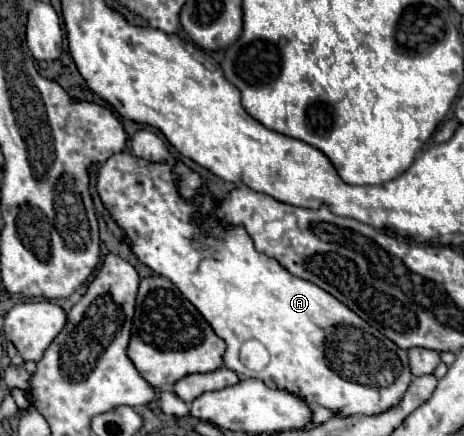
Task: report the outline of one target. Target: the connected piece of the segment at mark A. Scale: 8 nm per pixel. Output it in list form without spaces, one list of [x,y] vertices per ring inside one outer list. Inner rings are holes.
[[[119,152],[119,154],[111,156],[105,164],[99,166],[97,192],[99,192],[99,196],[101,196],[103,204],[105,204],[105,208],[111,212],[113,220],[125,230],[125,234],[127,234],[127,238],[129,238],[129,242],[131,242],[133,254],[135,254],[143,264],[147,264],[153,272],[157,272],[157,274],[169,278],[169,280],[181,290],[181,294],[185,294],[185,298],[201,312],[201,316],[209,322],[209,326],[213,328],[213,332],[227,344],[227,350],[225,350],[225,354],[223,354],[223,362],[225,362],[227,368],[231,368],[233,372],[243,374],[243,376],[247,376],[247,378],[259,378],[259,380],[265,382],[265,386],[269,386],[269,388],[275,386],[275,388],[279,388],[279,390],[293,392],[293,394],[297,394],[299,398],[303,398],[309,406],[315,406],[315,404],[317,404],[317,406],[329,408],[329,410],[333,410],[335,416],[339,416],[339,418],[347,418],[349,414],[383,414],[385,410],[393,410],[393,406],[397,406],[397,402],[401,402],[405,390],[409,388],[409,382],[413,380],[413,374],[411,374],[411,370],[409,370],[407,352],[401,350],[397,344],[393,344],[389,338],[385,338],[379,330],[375,330],[373,326],[369,326],[363,318],[359,318],[359,316],[357,316],[353,310],[349,310],[345,304],[341,304],[335,296],[331,296],[329,292],[321,290],[319,286],[315,286],[315,284],[311,284],[311,282],[307,282],[307,280],[295,278],[293,274],[289,274],[287,270],[283,270],[273,258],[269,258],[269,256],[257,252],[257,250],[253,248],[253,240],[249,238],[249,234],[247,234],[243,228],[229,228],[229,226],[225,226],[225,228],[221,228],[221,234],[215,232],[215,236],[213,236],[213,234],[207,234],[207,236],[205,236],[205,234],[203,234],[203,228],[201,228],[199,224],[193,224],[193,222],[191,222],[191,218],[195,216],[197,206],[191,204],[191,202],[185,202],[185,200],[177,194],[175,176],[171,174],[171,166],[169,166],[169,164],[151,164],[151,162],[145,162],[145,160],[137,160],[137,158],[131,156],[131,154]],[[253,338],[259,340],[259,342],[269,350],[269,356],[271,356],[271,362],[269,362],[263,370],[259,370],[259,372],[249,370],[249,368],[243,366],[241,360],[239,360],[239,348],[243,346],[243,342],[253,340]]]

